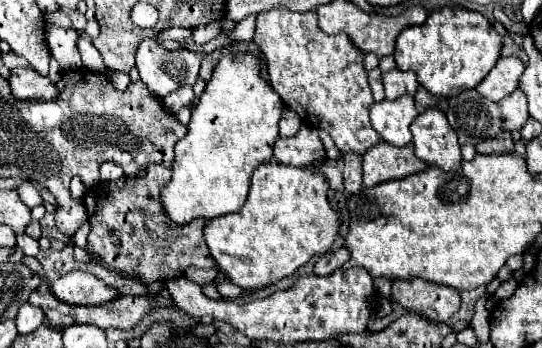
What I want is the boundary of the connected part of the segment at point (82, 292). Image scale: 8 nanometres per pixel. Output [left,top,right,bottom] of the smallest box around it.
[50,272,120,306]

